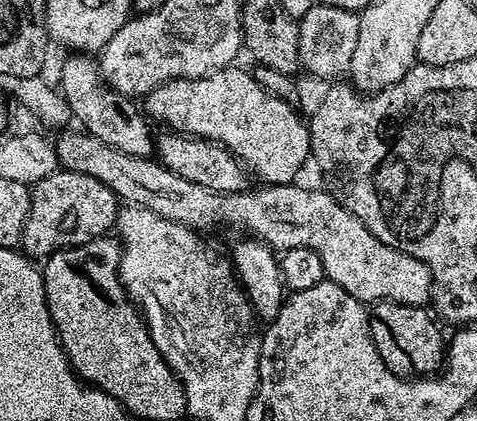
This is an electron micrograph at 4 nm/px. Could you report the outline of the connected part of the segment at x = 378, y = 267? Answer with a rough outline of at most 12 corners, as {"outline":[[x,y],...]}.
{"outline":[[92,134],[64,170],[191,230],[311,249],[364,304],[426,307],[429,268],[323,188],[217,194]]}

